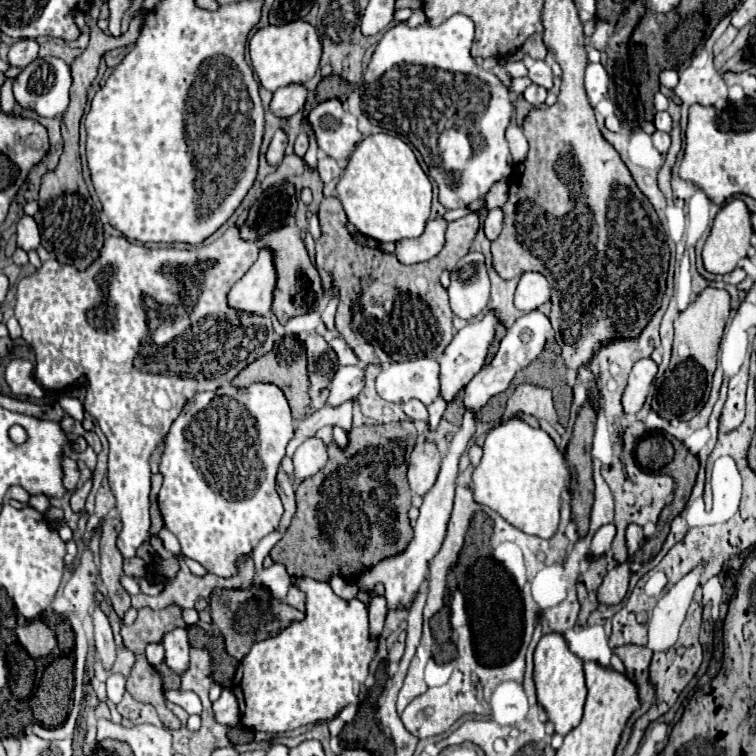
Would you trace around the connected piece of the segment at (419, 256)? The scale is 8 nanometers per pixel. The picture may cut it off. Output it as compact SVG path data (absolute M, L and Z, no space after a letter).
M436 218L428 220L422 236L412 240L400 240L396 242L396 258L402 264L418 264L424 260L430 260L436 256L444 246L444 232L446 232L446 220Z

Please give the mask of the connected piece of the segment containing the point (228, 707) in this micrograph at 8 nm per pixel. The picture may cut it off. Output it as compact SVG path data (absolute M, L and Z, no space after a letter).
M230 688L222 690L222 696L212 704L212 712L216 722L224 726L236 726L240 724L240 712L238 712L238 702L236 696L232 694Z

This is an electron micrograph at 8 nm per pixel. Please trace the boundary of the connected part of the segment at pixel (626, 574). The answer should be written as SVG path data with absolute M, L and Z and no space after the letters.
M620 564L614 570L610 570L604 576L602 586L598 588L598 602L612 606L612 604L620 604L628 592L628 580L630 580L630 566L628 564Z

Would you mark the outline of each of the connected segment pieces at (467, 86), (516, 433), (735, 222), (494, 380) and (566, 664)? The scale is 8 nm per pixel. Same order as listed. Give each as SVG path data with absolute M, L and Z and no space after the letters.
M464 14L450 16L440 26L422 24L422 26L410 28L408 24L394 24L392 28L388 28L384 32L382 40L376 44L374 54L372 54L372 58L368 62L368 68L364 72L364 98L362 98L364 114L370 118L372 124L380 126L384 132L402 136L402 138L406 138L410 144L414 144L418 148L418 152L422 154L424 162L428 164L430 178L434 178L434 182L438 184L438 200L446 208L464 208L466 204L476 200L476 196L484 196L492 188L492 184L496 184L500 178L504 178L504 176L508 176L512 172L512 168L508 166L510 150L508 150L508 142L504 140L504 128L508 128L508 120L512 120L512 116L516 114L516 104L514 104L514 98L512 98L510 90L504 88L504 84L500 84L500 80L496 80L496 76L492 76L492 72L482 70L480 66L476 66L474 58L470 56L472 42L474 42L474 24Z
M514 416L488 432L484 456L472 472L472 484L478 504L492 508L526 534L552 538L560 518L560 494L568 486L568 468L564 454L542 428L532 428Z
M732 198L728 200L720 212L716 214L714 218L714 224L712 224L712 230L710 230L710 236L704 244L704 250L702 250L702 262L704 262L704 268L712 274L728 274L736 268L738 260L746 256L746 248L750 246L750 230L752 230L752 224L750 224L750 212L746 208L746 204L740 200L740 198Z
M532 310L532 312L524 314L522 318L518 318L518 320L514 322L514 326L508 328L508 334L506 334L506 338L500 342L500 348L498 348L496 356L492 358L490 366L484 366L484 368L468 382L468 386L464 388L464 408L476 414L482 406L488 404L488 400L490 400L492 396L504 392L504 390L510 386L514 374L516 374L518 370L522 370L522 368L526 368L526 366L542 352L544 342L546 342L546 334L548 334L550 330L552 330L550 320L548 320L548 316L546 316L544 312L540 312L540 310Z
M546 634L536 646L534 652L534 680L536 680L536 694L538 702L548 712L550 722L558 734L568 734L576 728L582 720L582 706L586 700L586 684L584 684L584 670L582 660L570 652L562 634Z

